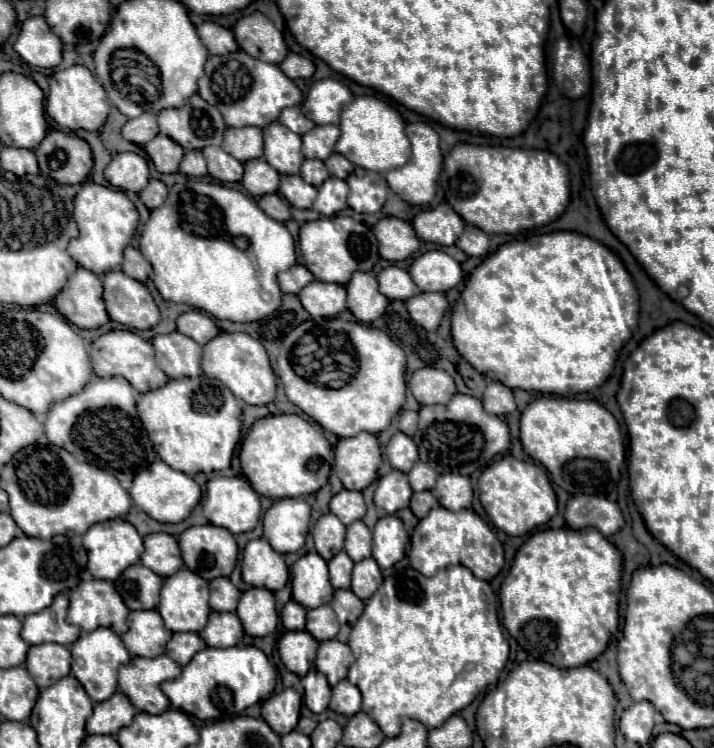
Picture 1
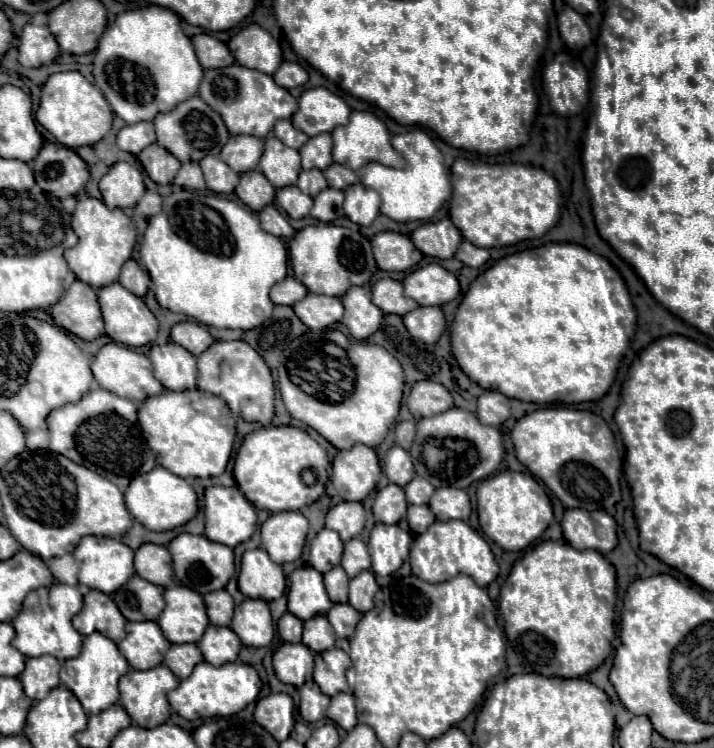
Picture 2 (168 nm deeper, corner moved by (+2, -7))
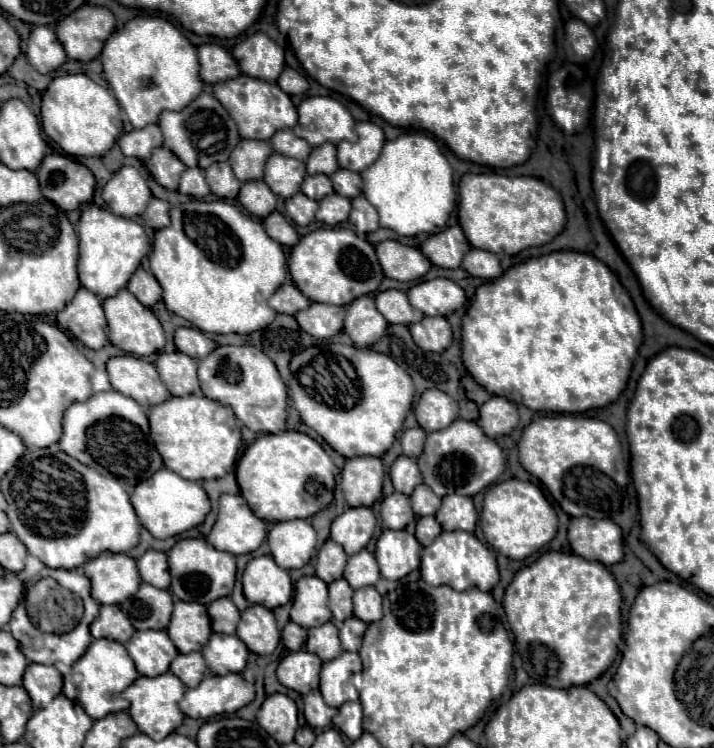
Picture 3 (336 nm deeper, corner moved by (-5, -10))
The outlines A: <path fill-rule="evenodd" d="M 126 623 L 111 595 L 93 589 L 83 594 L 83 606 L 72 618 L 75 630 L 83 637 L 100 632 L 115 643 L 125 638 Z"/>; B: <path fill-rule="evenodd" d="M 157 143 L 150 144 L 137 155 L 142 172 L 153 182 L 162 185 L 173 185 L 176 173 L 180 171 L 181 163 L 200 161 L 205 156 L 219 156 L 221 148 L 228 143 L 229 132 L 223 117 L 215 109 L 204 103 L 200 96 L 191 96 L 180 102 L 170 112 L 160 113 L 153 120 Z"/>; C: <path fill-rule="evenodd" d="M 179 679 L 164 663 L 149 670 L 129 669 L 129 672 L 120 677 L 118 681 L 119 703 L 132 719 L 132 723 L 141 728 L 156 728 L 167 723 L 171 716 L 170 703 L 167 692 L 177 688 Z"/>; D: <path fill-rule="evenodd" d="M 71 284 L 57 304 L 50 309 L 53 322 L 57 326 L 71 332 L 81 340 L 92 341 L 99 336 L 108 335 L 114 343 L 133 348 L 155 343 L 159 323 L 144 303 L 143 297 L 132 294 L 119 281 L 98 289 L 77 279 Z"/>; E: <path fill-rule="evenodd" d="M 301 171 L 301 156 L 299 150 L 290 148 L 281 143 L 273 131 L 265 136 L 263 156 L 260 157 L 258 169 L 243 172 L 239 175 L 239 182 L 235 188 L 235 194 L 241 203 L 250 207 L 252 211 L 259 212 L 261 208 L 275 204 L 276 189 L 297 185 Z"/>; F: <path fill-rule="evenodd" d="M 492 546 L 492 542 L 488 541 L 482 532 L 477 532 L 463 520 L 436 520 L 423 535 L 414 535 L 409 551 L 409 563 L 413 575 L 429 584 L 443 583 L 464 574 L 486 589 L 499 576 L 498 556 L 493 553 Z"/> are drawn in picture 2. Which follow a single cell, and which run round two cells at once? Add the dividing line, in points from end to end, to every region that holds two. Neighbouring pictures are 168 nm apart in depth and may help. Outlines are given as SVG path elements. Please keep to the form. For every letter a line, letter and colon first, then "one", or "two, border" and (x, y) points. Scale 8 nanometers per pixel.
A: one
B: two, border (156, 143), (165, 147), (181, 162)
C: one
D: two, border (97, 289), (97, 301), (103, 319), (105, 334)
E: two, border (258, 169), (267, 179), (276, 188)
F: one

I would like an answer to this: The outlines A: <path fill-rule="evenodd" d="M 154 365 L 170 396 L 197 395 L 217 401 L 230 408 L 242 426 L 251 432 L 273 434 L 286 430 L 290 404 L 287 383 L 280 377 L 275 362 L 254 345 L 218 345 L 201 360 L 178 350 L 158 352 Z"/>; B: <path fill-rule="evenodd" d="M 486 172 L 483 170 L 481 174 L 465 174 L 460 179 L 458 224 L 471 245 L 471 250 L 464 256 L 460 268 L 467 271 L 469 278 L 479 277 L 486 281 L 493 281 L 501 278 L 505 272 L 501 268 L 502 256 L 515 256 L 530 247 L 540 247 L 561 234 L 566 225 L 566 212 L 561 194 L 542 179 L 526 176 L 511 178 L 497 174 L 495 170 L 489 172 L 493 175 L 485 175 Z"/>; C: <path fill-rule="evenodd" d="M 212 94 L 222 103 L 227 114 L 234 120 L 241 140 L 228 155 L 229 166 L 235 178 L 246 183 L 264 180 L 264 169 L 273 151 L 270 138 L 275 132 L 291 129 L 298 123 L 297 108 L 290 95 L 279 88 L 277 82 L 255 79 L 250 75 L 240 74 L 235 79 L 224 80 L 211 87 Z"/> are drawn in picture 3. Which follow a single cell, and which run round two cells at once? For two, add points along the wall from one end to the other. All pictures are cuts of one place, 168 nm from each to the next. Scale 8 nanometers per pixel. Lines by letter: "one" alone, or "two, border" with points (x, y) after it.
A: two, border (198, 360), (196, 375), (202, 395)
B: two, border (471, 248), (489, 250), (495, 252), (500, 257)
C: two, border (241, 139), (255, 139), (269, 140)

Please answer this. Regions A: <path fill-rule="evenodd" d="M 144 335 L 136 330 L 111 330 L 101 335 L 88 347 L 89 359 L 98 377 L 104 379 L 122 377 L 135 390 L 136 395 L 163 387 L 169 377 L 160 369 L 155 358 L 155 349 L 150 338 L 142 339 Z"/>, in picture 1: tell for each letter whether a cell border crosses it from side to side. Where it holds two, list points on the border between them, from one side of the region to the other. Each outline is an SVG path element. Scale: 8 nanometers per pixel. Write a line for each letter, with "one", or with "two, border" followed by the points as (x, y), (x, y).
A: one

